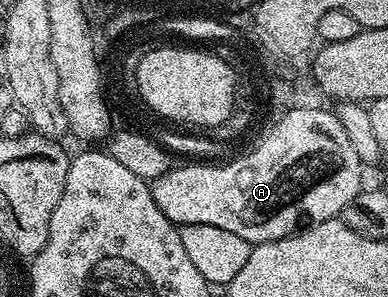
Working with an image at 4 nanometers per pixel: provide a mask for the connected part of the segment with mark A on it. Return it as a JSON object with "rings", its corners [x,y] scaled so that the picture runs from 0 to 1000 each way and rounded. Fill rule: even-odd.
{"rings":[[[763,374],[760,384],[742,387],[742,397],[732,401],[719,428],[711,428],[691,478],[668,481],[652,508],[634,508],[626,525],[598,529],[588,542],[590,549],[557,552],[536,549],[546,542],[485,542],[477,545],[485,549],[477,562],[443,559],[436,576],[418,582],[418,596],[389,606],[387,626],[397,663],[397,690],[407,690],[407,704],[418,704],[418,717],[428,717],[428,731],[456,758],[562,758],[562,771],[585,771],[590,785],[606,785],[613,798],[624,798],[639,818],[657,825],[735,805],[760,791],[786,758],[838,751],[845,737],[869,734],[902,687],[918,680],[918,657],[933,640],[933,616],[928,616],[933,552],[912,488],[892,455],[892,434],[884,431],[881,414],[866,418],[863,401],[853,401],[845,387],[825,384],[817,374]]]}

